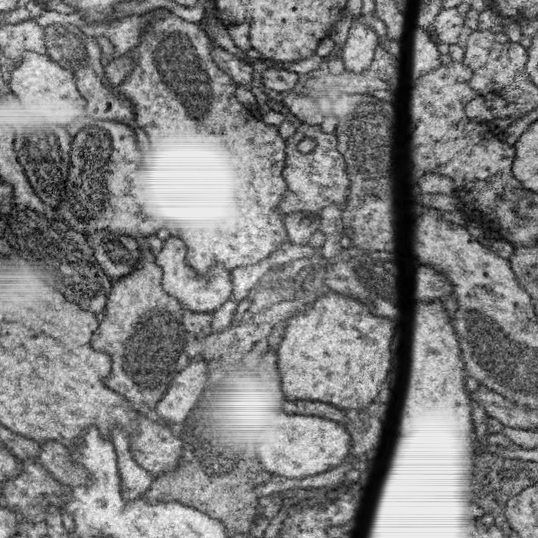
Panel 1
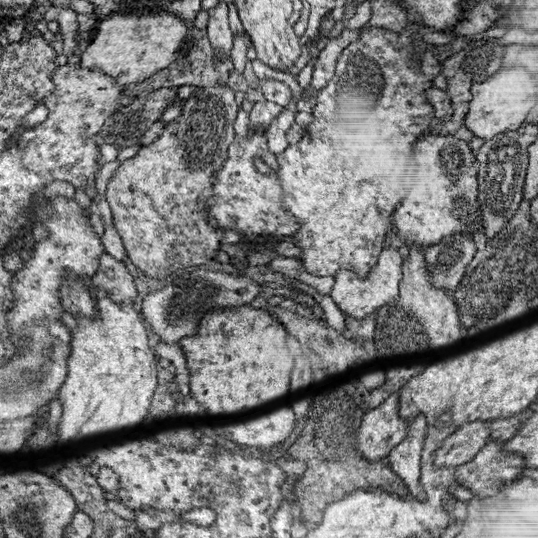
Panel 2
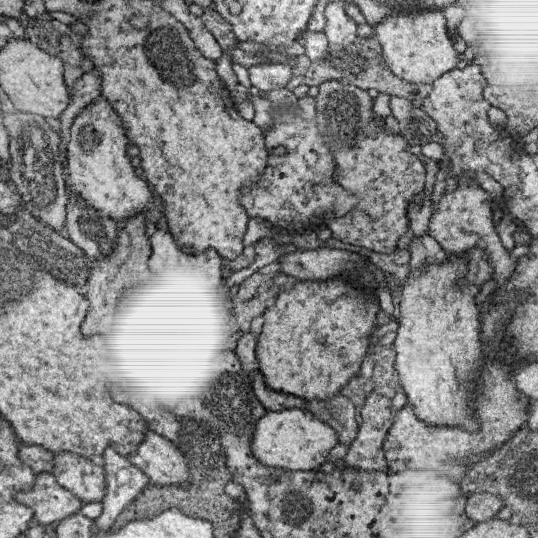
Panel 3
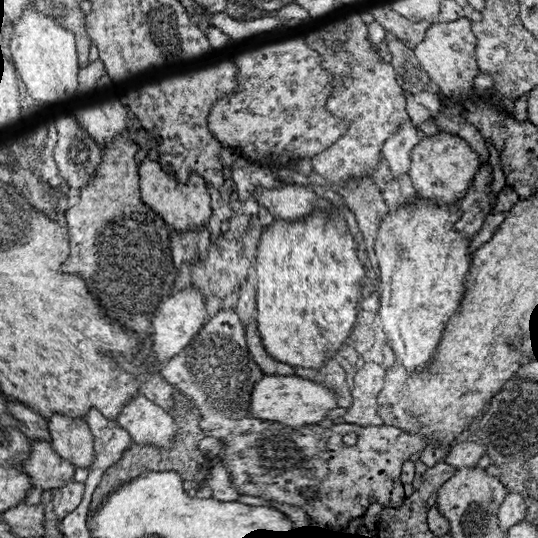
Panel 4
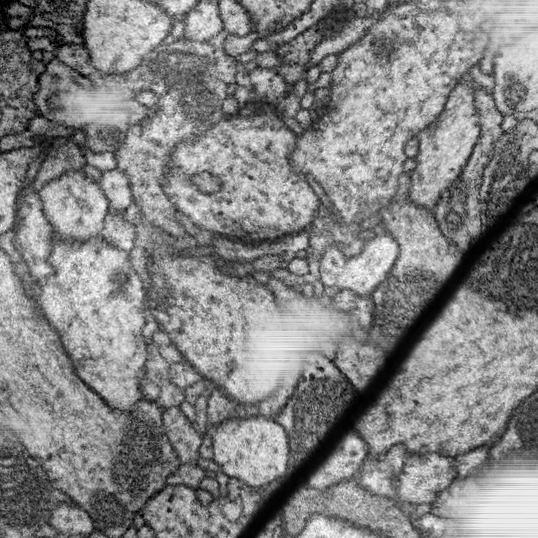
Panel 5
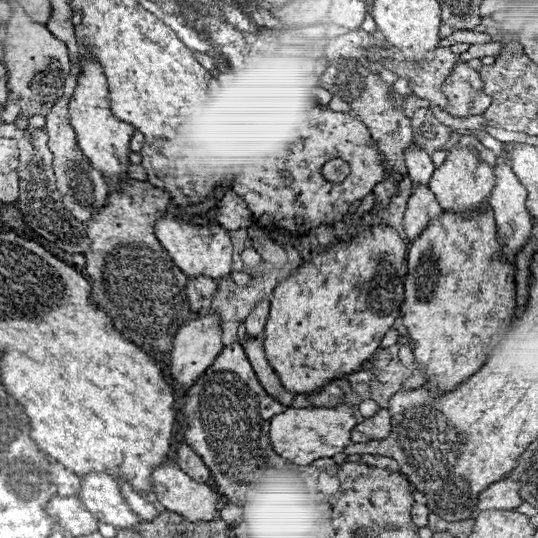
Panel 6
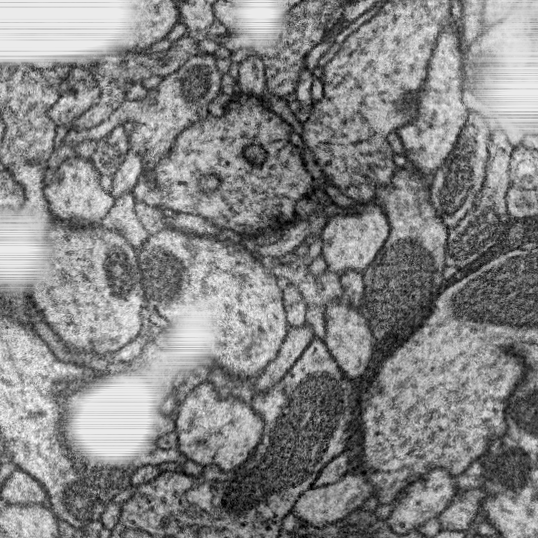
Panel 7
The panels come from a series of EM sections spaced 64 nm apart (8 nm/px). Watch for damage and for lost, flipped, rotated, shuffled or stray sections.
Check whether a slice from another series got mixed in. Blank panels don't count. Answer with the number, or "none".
none

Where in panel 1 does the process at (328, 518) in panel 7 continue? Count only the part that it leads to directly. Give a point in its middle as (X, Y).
(155, 448)

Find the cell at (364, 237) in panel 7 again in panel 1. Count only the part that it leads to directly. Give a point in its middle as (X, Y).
(202, 294)

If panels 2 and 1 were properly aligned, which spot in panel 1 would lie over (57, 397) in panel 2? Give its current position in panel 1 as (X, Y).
(473, 375)

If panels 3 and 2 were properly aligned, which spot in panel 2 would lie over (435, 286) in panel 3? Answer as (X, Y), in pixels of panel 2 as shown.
(111, 308)

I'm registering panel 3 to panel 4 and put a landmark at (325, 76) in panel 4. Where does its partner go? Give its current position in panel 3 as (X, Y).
(338, 152)

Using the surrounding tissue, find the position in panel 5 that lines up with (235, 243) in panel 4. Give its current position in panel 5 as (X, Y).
(298, 304)

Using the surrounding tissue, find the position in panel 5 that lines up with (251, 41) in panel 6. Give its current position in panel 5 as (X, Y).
(290, 44)

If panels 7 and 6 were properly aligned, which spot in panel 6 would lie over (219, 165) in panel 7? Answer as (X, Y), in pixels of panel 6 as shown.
(323, 154)

